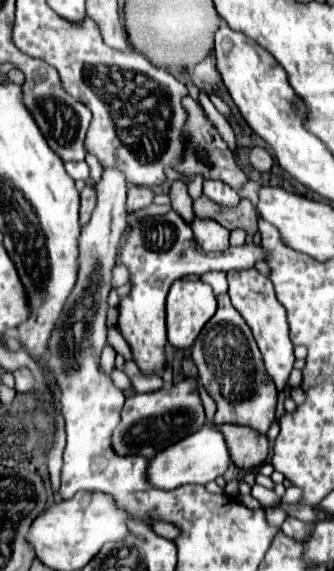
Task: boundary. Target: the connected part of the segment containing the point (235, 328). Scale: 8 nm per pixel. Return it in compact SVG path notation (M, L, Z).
M228 294L218 296L218 310L202 328L192 346L192 360L198 366L198 380L204 384L212 400L216 402L216 414L212 424L242 424L266 434L276 412L278 390L264 368L258 344L240 314L232 308Z

